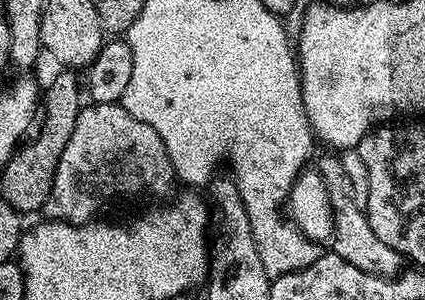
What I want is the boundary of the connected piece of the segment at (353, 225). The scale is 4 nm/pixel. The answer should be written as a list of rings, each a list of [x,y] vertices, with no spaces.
[[[333,152],[326,153],[321,156],[319,154],[316,157],[316,160],[318,160],[317,163],[315,160],[315,169],[324,178],[325,188],[327,188],[331,208],[334,212],[334,226],[329,241],[330,251],[334,252],[337,257],[343,258],[351,266],[356,266],[359,270],[363,270],[364,273],[386,278],[398,275],[405,266],[403,265],[405,263],[404,256],[376,237],[375,232],[371,230],[371,224],[362,205],[355,202],[355,186],[352,185],[352,179],[343,167],[340,155]]]

